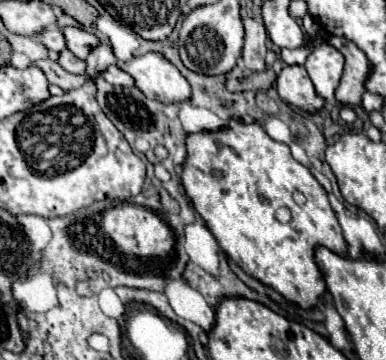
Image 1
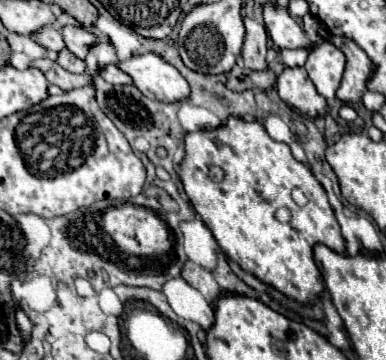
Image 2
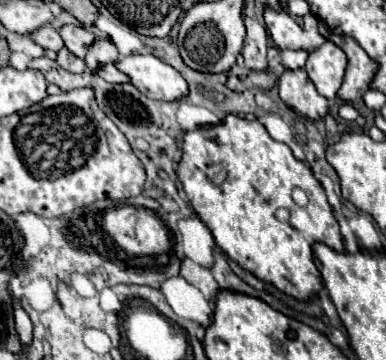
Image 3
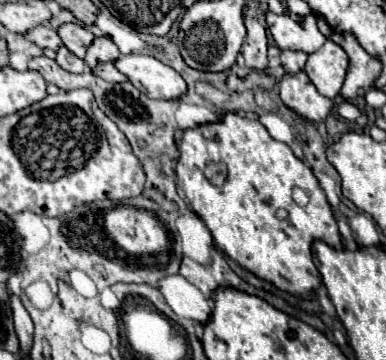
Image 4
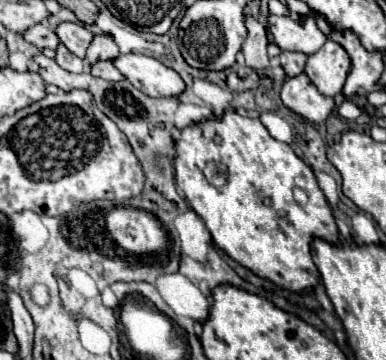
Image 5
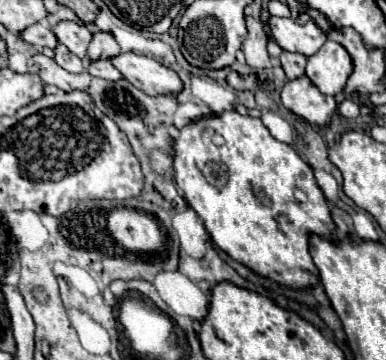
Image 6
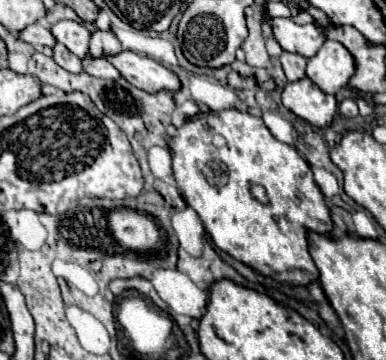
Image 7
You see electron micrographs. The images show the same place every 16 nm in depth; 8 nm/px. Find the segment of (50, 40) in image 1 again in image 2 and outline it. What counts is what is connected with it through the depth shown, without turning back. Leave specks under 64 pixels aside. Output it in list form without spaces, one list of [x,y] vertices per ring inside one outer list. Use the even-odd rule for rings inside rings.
[[[52,26],[42,28],[38,34],[34,34],[34,38],[38,40],[38,44],[42,44],[44,48],[54,50],[54,52],[60,52],[60,50],[66,46],[64,40],[62,40],[60,30],[56,30],[56,28],[52,28]]]

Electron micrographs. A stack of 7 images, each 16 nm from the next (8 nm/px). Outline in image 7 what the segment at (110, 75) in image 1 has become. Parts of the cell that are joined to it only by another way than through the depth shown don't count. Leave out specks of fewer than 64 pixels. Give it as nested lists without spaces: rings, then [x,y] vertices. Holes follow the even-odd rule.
[[[86,56],[82,60],[82,64],[90,76],[98,76],[98,78],[106,78],[106,80],[118,80],[120,78],[120,72],[108,60],[92,60]]]

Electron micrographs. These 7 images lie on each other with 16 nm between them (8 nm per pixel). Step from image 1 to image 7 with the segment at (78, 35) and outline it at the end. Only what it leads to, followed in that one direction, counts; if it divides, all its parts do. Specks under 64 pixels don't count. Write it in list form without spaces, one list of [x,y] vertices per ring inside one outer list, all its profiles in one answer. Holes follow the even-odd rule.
[[[60,20],[52,28],[52,34],[58,42],[62,42],[70,52],[74,52],[78,58],[84,58],[88,54],[88,42],[90,42],[90,30],[78,22]]]

